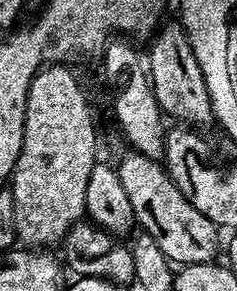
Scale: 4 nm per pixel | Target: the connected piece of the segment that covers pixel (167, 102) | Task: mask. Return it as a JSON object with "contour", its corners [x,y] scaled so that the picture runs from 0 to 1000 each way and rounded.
{"contour":[[[738,72],[709,93],[675,89],[650,120],[654,151],[637,162],[637,216],[629,203],[629,268],[637,302],[654,309],[671,351],[671,378],[717,405],[726,395],[759,426],[857,443],[840,436],[907,409],[907,378],[890,357],[882,306],[865,292],[865,265],[848,251],[848,223],[831,223],[831,196],[797,155],[768,76]]]}

